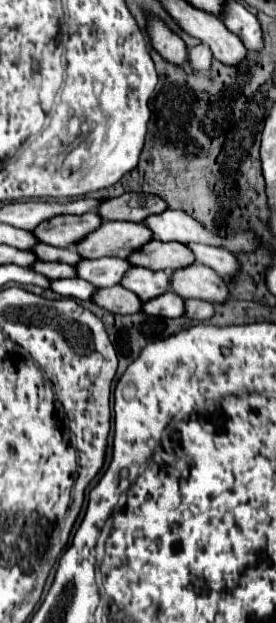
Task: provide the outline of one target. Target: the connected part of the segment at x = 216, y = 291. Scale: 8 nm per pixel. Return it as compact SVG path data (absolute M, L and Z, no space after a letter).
M200 263L172 273L172 289L182 299L202 299L218 305L230 299L228 283L214 269Z

